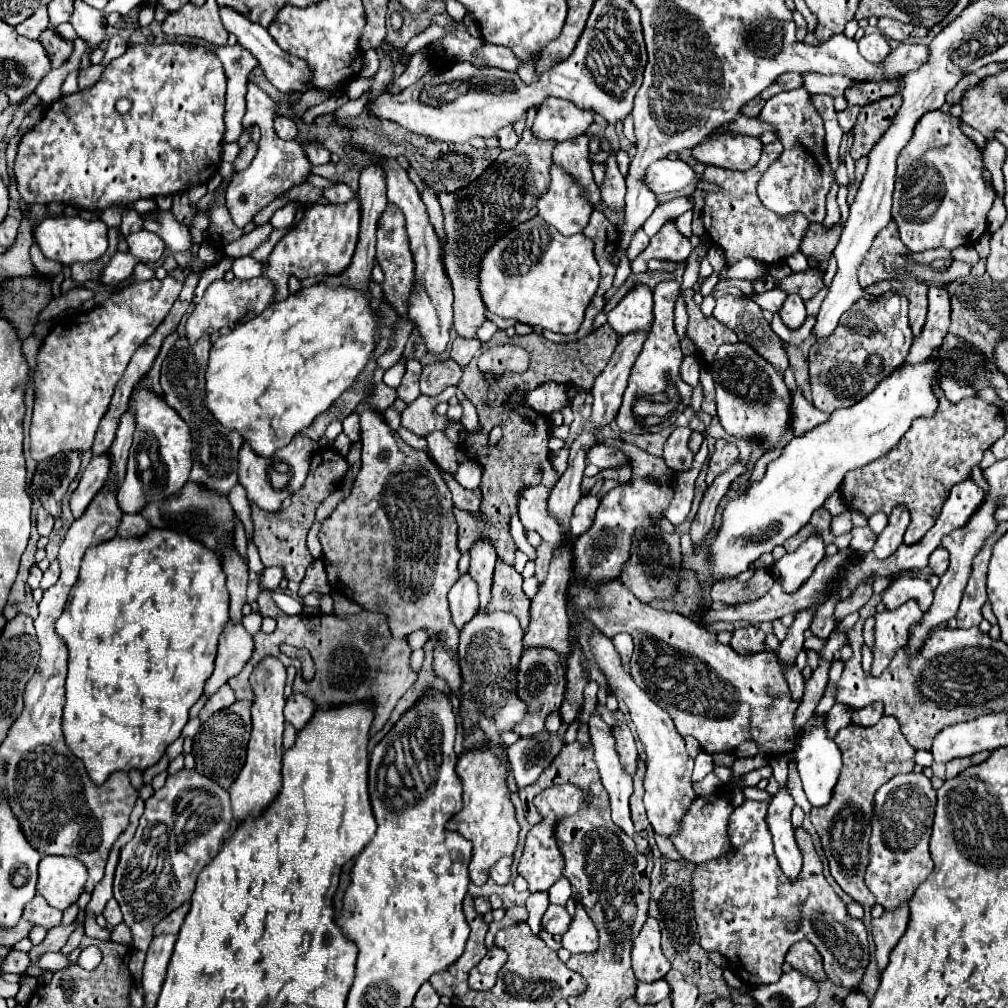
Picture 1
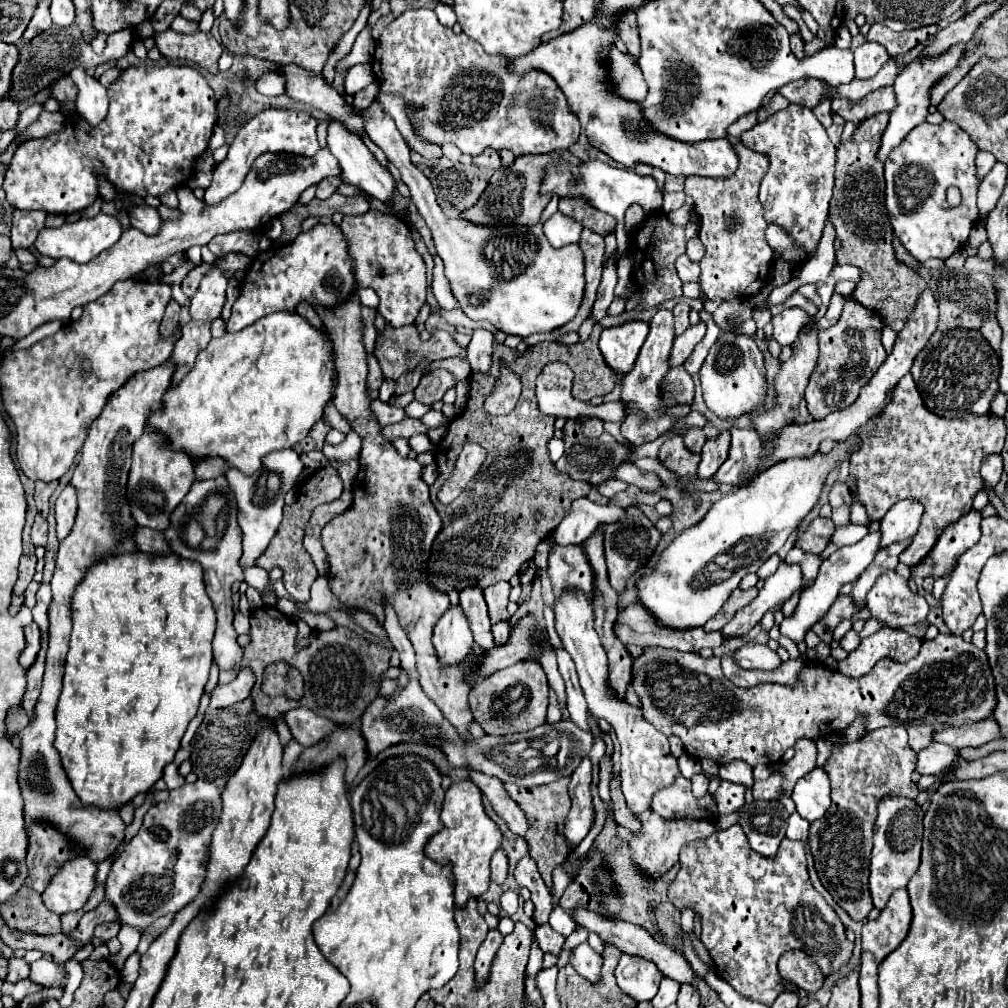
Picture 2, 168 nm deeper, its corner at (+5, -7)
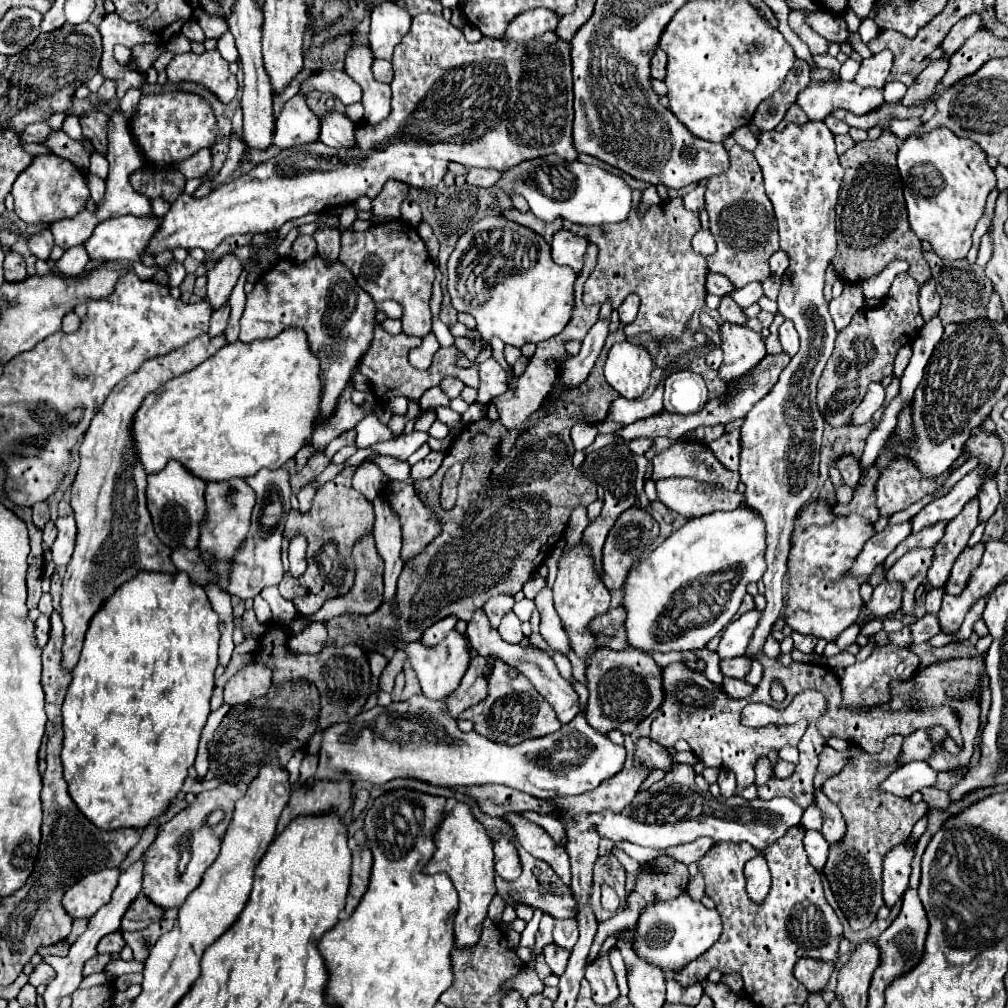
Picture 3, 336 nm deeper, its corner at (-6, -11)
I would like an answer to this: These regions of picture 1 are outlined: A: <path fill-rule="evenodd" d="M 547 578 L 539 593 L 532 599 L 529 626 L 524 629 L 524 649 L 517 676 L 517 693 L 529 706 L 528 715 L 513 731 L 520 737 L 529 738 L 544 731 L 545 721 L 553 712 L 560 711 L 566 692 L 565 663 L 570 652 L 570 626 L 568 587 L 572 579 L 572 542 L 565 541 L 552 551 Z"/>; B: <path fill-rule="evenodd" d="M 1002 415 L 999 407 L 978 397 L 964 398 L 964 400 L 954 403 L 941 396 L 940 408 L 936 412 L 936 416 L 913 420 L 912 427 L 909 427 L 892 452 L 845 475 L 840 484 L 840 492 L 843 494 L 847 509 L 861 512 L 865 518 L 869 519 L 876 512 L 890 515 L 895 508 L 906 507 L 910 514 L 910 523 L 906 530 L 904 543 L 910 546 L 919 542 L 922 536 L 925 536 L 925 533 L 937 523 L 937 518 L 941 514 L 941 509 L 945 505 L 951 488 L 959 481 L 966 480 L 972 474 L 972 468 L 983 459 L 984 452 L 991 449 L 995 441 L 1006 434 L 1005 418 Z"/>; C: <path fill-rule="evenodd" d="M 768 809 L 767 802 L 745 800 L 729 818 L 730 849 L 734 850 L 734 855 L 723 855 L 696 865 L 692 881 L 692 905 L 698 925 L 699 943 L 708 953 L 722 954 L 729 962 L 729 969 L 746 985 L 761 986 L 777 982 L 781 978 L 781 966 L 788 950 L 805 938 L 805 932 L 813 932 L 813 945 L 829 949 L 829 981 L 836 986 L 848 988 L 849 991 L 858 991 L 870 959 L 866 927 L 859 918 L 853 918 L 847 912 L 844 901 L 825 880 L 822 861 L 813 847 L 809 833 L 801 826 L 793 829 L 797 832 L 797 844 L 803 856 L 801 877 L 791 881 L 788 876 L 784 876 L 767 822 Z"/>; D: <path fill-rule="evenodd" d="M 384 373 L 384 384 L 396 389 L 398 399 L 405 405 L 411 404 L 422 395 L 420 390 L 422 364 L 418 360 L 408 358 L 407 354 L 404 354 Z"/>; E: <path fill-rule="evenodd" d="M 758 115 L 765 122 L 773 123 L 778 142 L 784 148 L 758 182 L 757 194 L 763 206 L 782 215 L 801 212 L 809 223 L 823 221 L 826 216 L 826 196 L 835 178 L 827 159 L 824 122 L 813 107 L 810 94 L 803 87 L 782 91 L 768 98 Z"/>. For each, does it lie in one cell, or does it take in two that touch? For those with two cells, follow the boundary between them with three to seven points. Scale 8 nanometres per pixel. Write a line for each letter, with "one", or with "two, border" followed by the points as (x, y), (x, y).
A: two, border (524, 647), (550, 647), (564, 664)
B: one
C: one
D: two, border (408, 358), (402, 379), (396, 388)
E: one

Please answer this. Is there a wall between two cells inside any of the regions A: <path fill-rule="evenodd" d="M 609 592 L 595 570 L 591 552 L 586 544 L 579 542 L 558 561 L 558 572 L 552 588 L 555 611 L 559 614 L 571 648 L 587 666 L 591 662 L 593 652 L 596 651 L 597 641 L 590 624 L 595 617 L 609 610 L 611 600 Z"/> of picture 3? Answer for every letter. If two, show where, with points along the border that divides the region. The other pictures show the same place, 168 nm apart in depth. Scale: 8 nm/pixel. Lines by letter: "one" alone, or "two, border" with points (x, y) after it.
A: one

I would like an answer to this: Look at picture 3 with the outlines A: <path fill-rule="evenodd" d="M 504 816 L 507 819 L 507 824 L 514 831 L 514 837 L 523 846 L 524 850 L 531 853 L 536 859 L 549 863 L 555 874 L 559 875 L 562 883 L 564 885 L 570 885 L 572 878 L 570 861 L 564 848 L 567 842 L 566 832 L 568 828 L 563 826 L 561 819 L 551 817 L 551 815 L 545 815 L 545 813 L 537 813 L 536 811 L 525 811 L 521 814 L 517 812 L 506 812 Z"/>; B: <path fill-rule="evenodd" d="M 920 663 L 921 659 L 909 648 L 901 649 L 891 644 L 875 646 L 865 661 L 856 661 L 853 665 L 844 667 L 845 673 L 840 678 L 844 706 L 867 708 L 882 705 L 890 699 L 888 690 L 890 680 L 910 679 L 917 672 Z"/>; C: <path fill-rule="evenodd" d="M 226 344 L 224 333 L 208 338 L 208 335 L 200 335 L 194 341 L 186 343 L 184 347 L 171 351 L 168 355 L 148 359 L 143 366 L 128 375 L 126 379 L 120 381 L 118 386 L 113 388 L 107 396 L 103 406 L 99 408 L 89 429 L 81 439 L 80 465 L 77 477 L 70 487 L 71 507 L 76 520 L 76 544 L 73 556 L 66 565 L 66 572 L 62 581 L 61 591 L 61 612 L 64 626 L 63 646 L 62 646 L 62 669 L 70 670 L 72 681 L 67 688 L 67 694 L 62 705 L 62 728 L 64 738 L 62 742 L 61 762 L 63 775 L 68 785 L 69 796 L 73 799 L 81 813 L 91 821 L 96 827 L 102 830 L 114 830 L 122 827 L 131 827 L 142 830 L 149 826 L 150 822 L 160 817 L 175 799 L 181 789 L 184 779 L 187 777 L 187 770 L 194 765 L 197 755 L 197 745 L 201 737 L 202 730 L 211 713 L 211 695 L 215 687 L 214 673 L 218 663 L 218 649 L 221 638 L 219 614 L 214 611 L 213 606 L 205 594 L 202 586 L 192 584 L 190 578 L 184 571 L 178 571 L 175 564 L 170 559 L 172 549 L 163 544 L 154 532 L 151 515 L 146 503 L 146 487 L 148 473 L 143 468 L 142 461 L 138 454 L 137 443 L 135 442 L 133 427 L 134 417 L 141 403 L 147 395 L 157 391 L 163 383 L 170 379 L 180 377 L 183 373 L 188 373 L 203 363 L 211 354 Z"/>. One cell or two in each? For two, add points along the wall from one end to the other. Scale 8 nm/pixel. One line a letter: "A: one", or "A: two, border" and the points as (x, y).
A: two, border (520, 814), (536, 822), (563, 847)
B: one
C: two, border (178, 571), (167, 573), (142, 569), (127, 579), (90, 619), (78, 659), (70, 670)

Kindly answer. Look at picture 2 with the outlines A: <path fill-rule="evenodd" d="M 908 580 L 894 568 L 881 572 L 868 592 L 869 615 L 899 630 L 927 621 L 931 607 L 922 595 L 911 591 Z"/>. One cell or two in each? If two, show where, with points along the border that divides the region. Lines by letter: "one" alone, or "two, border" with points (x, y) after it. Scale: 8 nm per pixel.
A: one

